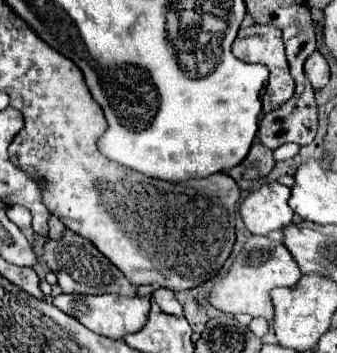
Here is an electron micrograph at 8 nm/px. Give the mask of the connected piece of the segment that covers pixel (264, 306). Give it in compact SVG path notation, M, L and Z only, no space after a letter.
M251 236L243 246L241 254L233 262L225 280L219 280L211 290L211 304L229 314L251 314L263 316L269 322L273 320L273 302L271 290L275 286L295 286L301 278L301 270L293 260L291 252L285 248L283 242L275 242L263 236Z

